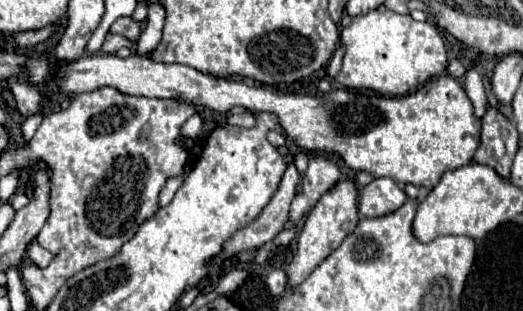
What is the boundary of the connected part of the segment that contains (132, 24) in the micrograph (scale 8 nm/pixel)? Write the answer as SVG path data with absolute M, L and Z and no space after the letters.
M121 17L119 21L115 21L111 25L111 33L113 35L123 35L123 37L135 41L139 37L139 33L141 33L141 23L135 21L132 17Z

